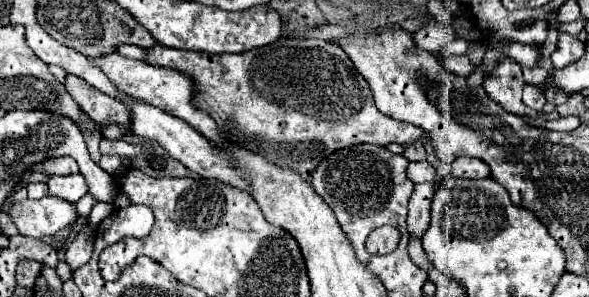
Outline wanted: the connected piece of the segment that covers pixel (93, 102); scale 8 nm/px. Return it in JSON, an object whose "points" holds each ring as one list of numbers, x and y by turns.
{"points":[[67,74,65,88,73,96,73,100,81,106,81,110,97,124,107,126,111,122,119,122,129,126,129,110,119,100,93,90,93,86,81,82,81,78,75,78,73,74]]}

